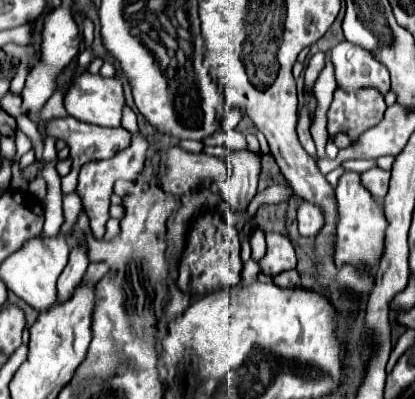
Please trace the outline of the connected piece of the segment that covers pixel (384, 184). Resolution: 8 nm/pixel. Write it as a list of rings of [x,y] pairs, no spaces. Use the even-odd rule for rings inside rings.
[[[372,167],[360,173],[360,181],[374,197],[384,197],[390,183],[390,171],[380,171],[378,167]]]

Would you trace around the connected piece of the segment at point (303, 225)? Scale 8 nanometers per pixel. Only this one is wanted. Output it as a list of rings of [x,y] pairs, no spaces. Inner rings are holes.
[[[302,203],[298,209],[298,231],[304,237],[314,237],[316,231],[324,225],[322,211],[312,203]]]

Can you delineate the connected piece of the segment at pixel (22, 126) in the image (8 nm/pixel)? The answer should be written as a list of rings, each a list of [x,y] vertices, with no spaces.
[[[18,117],[18,129],[30,137],[32,147],[34,147],[34,151],[36,151],[36,157],[40,159],[40,157],[42,157],[42,145],[44,145],[44,141],[40,139],[40,133],[38,133],[36,125],[34,125],[30,119],[26,119],[26,117],[22,117],[22,119]]]

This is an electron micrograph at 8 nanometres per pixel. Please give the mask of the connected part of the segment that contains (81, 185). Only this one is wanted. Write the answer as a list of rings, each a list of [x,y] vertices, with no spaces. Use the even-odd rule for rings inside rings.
[[[136,133],[128,149],[120,151],[118,155],[114,155],[114,157],[110,157],[110,159],[84,163],[84,167],[80,169],[76,193],[80,195],[82,205],[84,205],[84,211],[88,213],[90,231],[92,231],[94,239],[102,239],[102,237],[104,237],[104,227],[106,227],[106,221],[110,219],[110,213],[108,213],[108,211],[110,211],[110,197],[112,197],[112,193],[114,193],[114,185],[116,185],[118,181],[134,179],[134,175],[140,171],[140,167],[142,167],[144,161],[146,161],[146,151],[148,151],[146,139],[142,137],[142,133]]]

